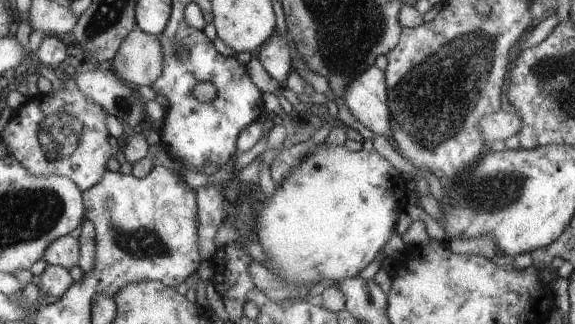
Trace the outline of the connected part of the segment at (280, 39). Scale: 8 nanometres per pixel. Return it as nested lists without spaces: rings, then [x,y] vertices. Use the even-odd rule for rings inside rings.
[[[276,31],[276,35],[272,35],[272,39],[268,39],[268,43],[264,43],[264,47],[261,47],[255,56],[262,67],[284,86],[293,70],[289,39],[286,35],[280,35]]]

